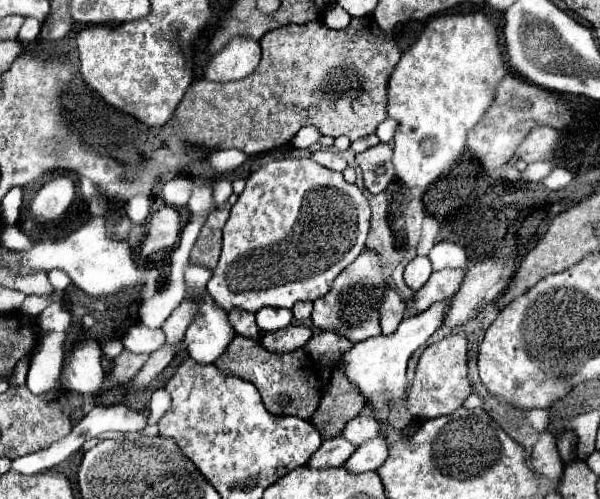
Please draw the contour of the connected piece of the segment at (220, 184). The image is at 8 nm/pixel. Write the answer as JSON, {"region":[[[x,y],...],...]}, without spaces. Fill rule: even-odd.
{"region":[[[224,178],[224,180],[218,180],[214,184],[214,202],[216,202],[216,206],[224,204],[230,198],[230,194],[232,194],[232,182],[230,180]]]}

